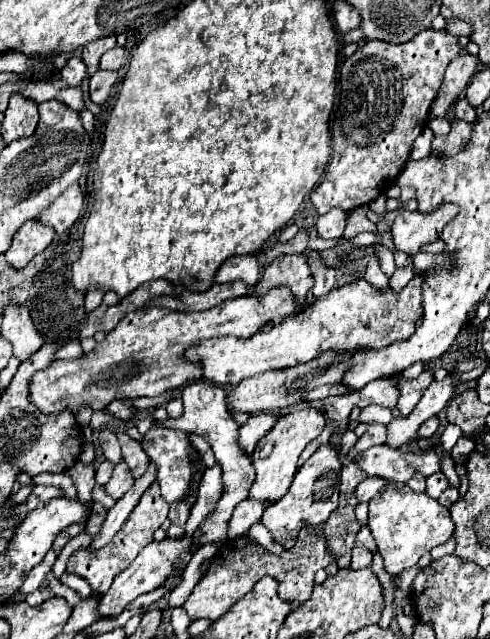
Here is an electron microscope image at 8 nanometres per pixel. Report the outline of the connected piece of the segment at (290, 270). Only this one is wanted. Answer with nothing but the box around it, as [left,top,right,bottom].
[254,255,314,307]

